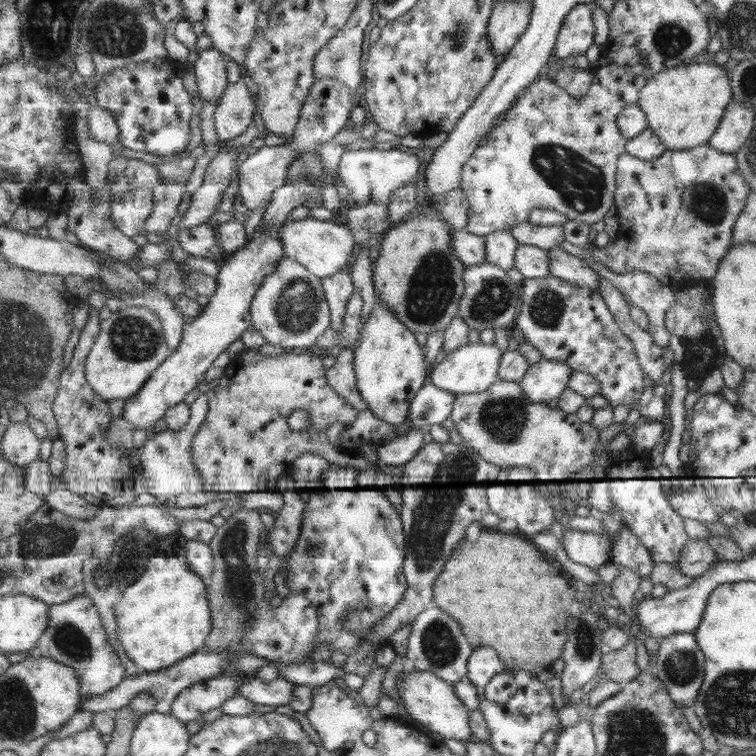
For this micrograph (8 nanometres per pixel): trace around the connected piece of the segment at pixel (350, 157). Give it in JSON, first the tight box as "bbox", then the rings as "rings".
{"bbox":[339,146,427,206],"rings":[[[355,146],[342,154],[339,177],[344,186],[352,192],[353,204],[366,205],[377,202],[389,206],[391,194],[409,185],[411,181],[421,179],[427,165],[421,153],[407,154],[400,147],[390,150],[369,150],[363,146]]]}

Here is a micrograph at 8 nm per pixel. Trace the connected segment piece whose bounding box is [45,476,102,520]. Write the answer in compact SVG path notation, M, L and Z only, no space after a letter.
M60 476L55 478L52 484L52 491L45 498L54 508L67 516L89 520L98 514L102 509L101 504L90 503L80 494L74 493L68 488L66 481Z

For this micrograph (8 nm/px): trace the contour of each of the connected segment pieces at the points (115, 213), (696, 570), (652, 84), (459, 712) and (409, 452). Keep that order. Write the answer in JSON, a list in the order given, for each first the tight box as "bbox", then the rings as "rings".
[{"bbox":[111,188,154,238],"rings":[[[139,188],[127,194],[131,198],[130,202],[119,199],[111,205],[112,217],[119,230],[127,237],[135,238],[145,233],[145,223],[154,209],[154,190]]]},{"bbox":[678,539,717,579],"rings":[[[687,539],[681,547],[680,557],[678,558],[678,570],[682,575],[692,579],[710,566],[710,562],[717,562],[716,553],[711,548],[706,539]]]},{"bbox":[636,60,731,150],"rings":[[[694,60],[688,65],[665,69],[648,77],[639,91],[636,105],[643,111],[647,127],[657,136],[663,147],[684,150],[708,143],[731,100],[730,94],[727,72],[721,69],[721,66]]]},{"bbox":[397,666,472,743],"rings":[[[410,666],[399,673],[397,679],[399,697],[405,704],[406,712],[413,719],[414,724],[429,733],[438,733],[443,738],[453,738],[463,743],[469,742],[472,737],[472,728],[469,726],[470,710],[457,696],[454,688],[430,670],[414,670]]]},{"bbox":[376,430,425,467],"rings":[[[409,430],[396,439],[376,447],[377,460],[389,466],[402,467],[413,460],[425,446],[422,430]]]}]

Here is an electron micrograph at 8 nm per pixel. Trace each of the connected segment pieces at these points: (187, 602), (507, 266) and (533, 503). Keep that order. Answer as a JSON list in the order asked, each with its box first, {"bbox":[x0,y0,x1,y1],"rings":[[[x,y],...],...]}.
[{"bbox":[115,555,213,672],"rings":[[[175,555],[152,556],[143,576],[120,595],[115,615],[119,643],[130,660],[142,671],[157,672],[173,667],[181,660],[188,659],[191,654],[204,650],[209,633],[213,630],[208,582],[195,574],[184,558]]]},{"bbox":[485,229,519,270],"rings":[[[510,229],[492,232],[485,237],[487,241],[487,260],[503,270],[511,270],[516,266],[517,248],[519,243],[511,235]]]},{"bbox":[487,482,553,539],"rings":[[[537,482],[529,483],[487,483],[487,502],[489,512],[498,514],[501,518],[512,518],[516,523],[516,531],[525,534],[529,539],[547,529],[553,522],[553,510],[545,498],[539,494]]]}]

